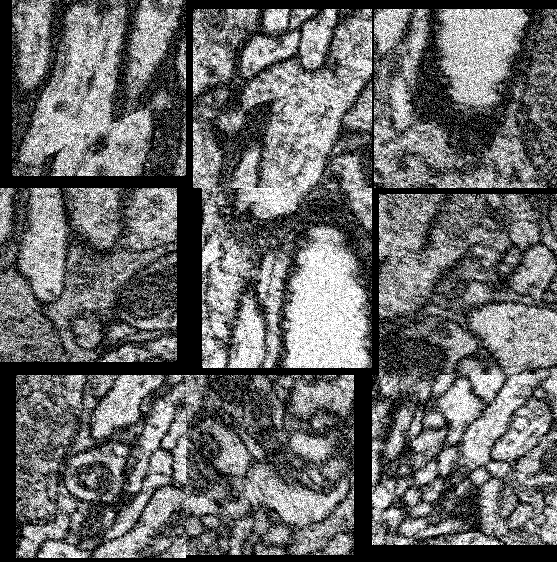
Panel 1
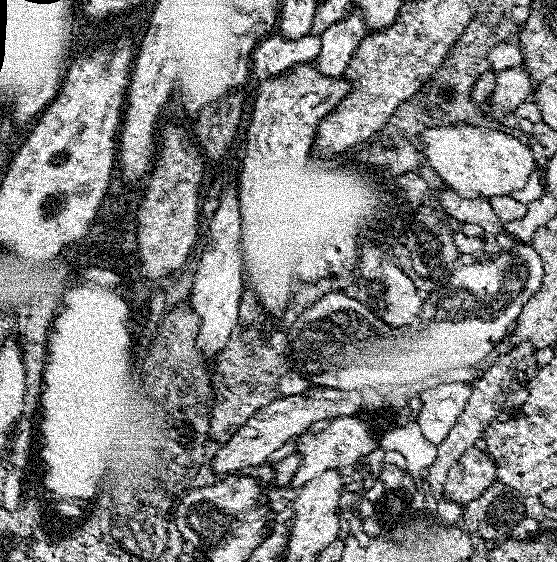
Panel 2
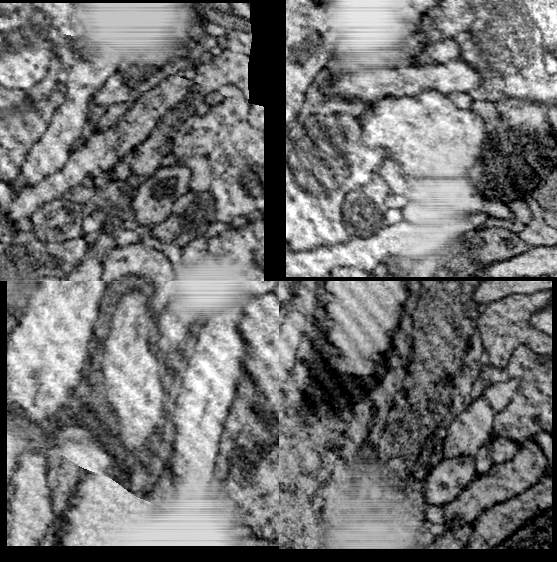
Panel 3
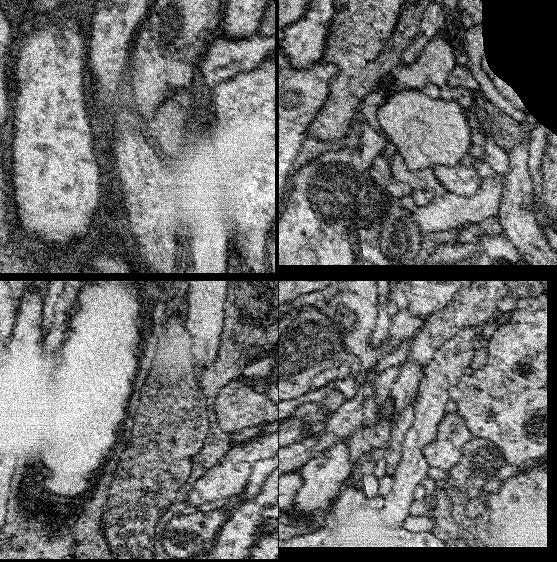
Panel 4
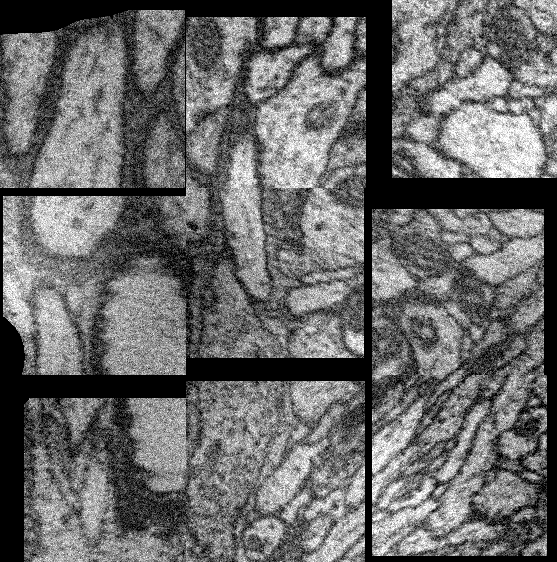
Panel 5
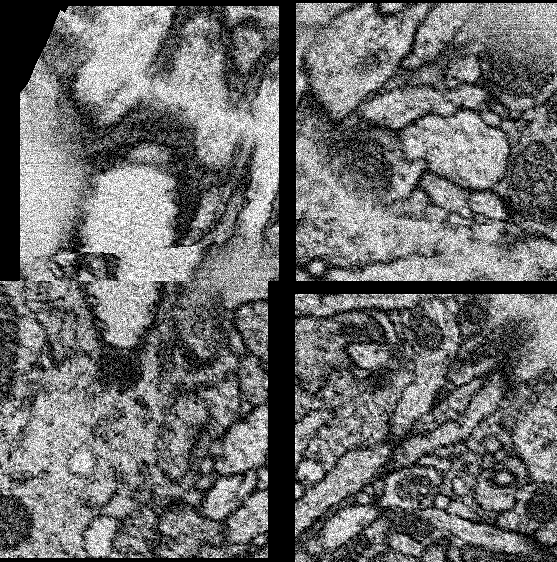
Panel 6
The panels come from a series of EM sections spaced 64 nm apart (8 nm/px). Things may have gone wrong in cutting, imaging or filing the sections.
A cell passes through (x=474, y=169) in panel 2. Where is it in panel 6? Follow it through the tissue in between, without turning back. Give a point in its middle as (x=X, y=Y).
(x=472, y=154)

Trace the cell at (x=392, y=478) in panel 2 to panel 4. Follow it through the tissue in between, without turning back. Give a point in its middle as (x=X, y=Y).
(x=370, y=439)

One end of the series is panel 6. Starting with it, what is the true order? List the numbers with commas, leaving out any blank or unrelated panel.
6, 3, 5, 4, 1, 2

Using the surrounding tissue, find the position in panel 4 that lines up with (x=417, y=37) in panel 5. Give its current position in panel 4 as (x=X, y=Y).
(x=367, y=20)

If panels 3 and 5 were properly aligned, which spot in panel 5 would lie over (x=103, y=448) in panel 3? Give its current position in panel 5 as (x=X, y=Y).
(x=169, y=250)

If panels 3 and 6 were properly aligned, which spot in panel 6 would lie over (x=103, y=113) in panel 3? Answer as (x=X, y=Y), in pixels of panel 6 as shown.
(x=445, y=394)

